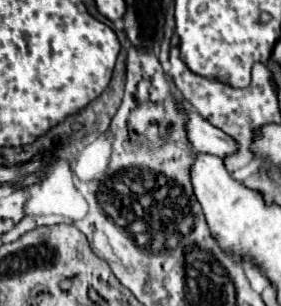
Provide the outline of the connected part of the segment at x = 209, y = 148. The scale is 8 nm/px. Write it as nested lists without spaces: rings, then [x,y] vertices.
[[[185,105],[185,109],[189,113],[187,135],[189,135],[189,141],[193,143],[195,151],[227,157],[239,149],[239,143],[235,143],[235,139],[231,139],[227,133],[213,127],[211,123],[207,123],[207,119],[203,119],[197,111],[191,111],[189,105]]]

